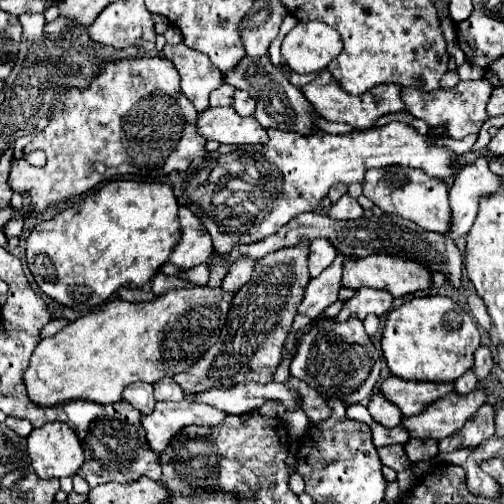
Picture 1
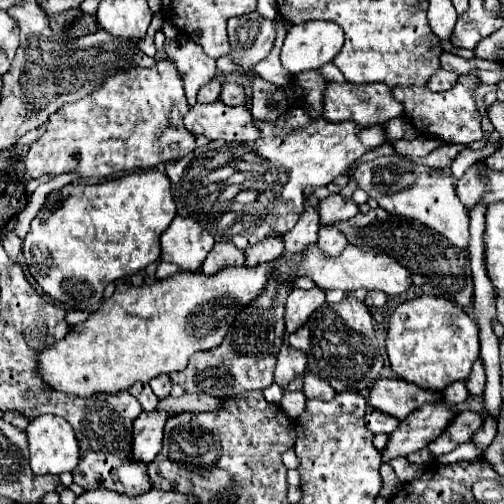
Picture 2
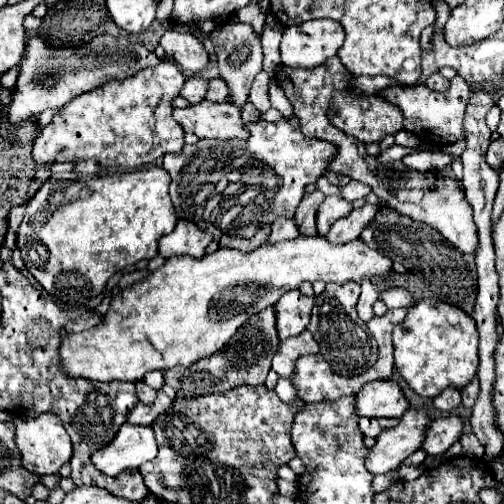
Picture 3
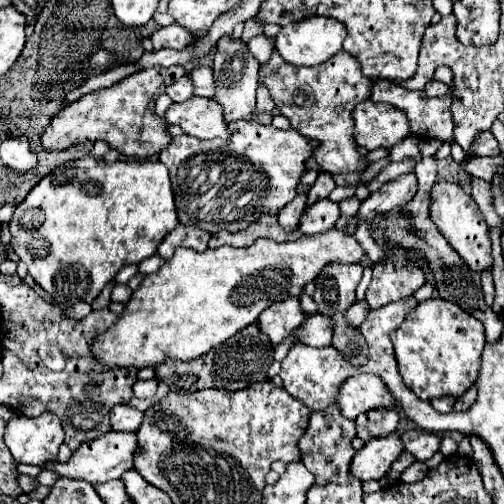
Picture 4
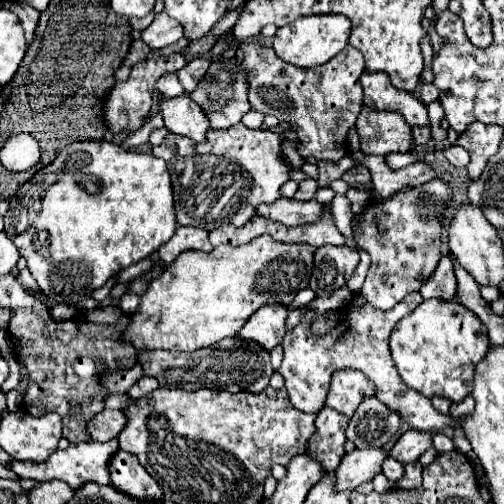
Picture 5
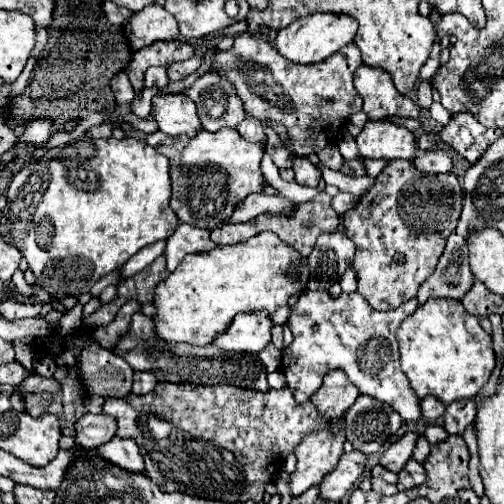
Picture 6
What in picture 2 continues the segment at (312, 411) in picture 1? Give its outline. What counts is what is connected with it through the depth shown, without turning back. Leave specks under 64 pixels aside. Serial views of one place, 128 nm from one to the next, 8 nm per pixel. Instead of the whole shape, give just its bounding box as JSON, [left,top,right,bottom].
[274,344,308,390]

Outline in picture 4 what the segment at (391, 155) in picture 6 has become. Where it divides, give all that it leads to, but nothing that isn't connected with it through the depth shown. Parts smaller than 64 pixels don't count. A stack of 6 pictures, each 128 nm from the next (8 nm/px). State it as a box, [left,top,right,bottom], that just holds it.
[354,100,410,150]

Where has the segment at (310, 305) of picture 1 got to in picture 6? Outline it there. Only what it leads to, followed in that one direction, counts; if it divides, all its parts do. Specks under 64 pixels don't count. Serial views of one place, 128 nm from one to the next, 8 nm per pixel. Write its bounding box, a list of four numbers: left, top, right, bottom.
[214,312,272,354]

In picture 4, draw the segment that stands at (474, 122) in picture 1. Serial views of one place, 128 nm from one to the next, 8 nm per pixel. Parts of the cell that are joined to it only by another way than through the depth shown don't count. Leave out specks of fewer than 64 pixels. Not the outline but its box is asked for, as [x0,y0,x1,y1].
[370,80,452,142]

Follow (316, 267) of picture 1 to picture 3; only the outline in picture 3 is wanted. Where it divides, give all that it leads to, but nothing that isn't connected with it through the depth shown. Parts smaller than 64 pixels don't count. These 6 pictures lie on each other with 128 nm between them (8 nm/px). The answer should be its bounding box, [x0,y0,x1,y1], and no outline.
[326,202,386,244]

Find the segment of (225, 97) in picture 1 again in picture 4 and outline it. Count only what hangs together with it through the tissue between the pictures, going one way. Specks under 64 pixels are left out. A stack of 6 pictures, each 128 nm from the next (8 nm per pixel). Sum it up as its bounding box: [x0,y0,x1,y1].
[166,76,194,102]

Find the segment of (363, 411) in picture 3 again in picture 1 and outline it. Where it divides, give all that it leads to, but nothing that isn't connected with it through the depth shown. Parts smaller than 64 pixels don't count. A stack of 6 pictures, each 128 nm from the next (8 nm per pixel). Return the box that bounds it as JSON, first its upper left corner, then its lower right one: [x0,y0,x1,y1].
[380,376,452,416]

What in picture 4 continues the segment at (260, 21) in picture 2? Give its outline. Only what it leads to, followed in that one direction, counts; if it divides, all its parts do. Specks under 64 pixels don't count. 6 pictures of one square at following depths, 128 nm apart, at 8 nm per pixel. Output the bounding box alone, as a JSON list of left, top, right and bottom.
[212,36,258,120]

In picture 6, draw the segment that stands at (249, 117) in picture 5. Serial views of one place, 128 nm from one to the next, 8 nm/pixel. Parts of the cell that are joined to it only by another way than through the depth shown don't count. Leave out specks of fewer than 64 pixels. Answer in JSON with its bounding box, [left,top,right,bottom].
[238,118,268,144]

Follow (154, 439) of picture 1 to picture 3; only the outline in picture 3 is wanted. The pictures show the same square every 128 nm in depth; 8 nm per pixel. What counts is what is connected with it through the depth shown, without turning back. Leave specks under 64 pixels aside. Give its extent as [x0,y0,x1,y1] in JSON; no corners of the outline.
[92,424,158,476]

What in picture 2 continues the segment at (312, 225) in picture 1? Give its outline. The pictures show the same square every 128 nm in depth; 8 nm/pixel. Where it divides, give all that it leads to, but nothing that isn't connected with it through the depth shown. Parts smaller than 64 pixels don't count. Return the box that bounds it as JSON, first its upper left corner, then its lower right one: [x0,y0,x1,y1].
[336,208,474,308]

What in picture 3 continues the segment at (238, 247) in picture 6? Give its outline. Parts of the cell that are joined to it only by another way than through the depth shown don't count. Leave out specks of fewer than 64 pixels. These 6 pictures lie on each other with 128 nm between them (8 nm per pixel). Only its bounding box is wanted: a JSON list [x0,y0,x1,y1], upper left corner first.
[60,236,392,382]

